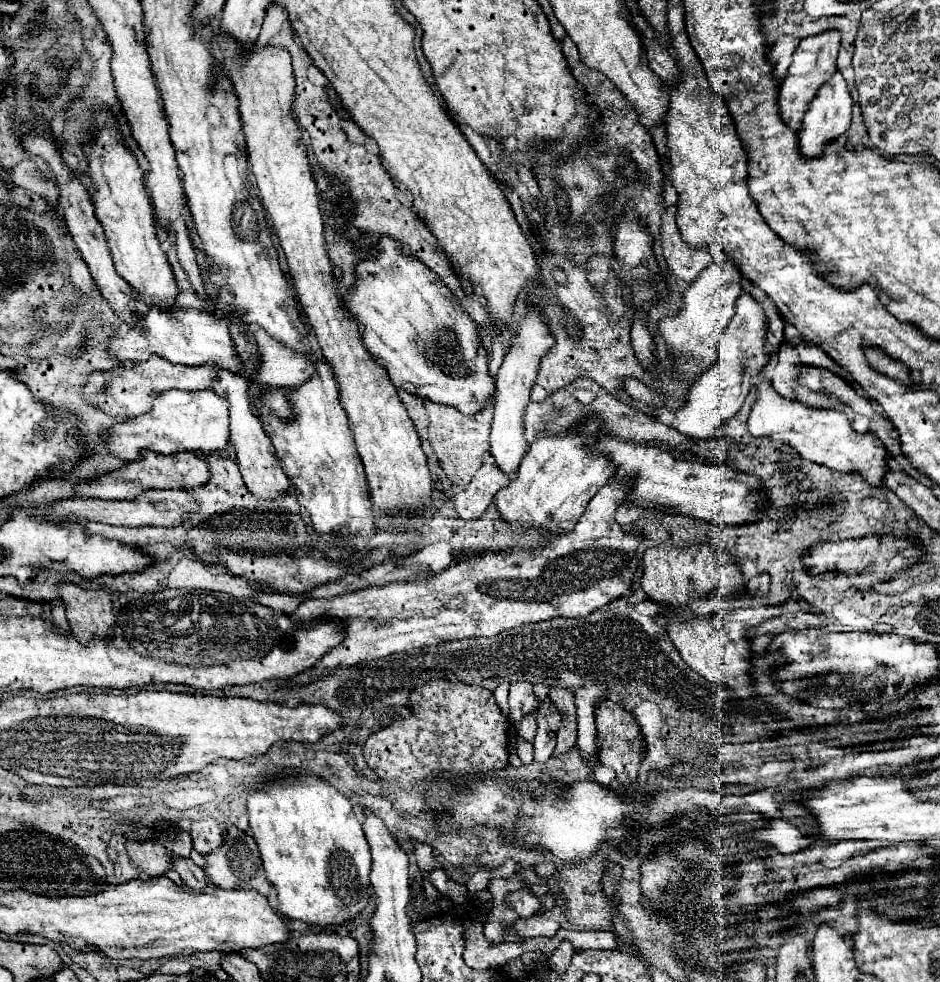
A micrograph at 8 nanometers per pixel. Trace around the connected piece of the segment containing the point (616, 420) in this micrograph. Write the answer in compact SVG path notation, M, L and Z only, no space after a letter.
M579 377L575 383L555 391L551 397L547 397L541 403L529 403L525 409L525 439L531 445L535 439L539 439L541 435L555 435L555 433L563 433L567 429L571 429L575 425L575 421L583 419L587 413L599 413L599 417L603 417L603 421L607 421L607 429L611 429L611 435L617 435L621 439L627 441L637 441L637 443L655 443L655 441L667 441L667 445L683 445L687 441L683 441L683 437L679 437L679 433L675 433L675 429L663 425L657 419L647 417L645 413L635 411L633 407L621 403L615 395L609 395L603 387L599 387L595 381Z

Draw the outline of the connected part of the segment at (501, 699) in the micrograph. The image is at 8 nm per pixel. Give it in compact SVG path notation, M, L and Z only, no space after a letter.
M503 681L495 691L493 691L493 695L495 695L495 699L497 699L497 705L501 705L501 709L503 709L503 713L509 713L509 705L507 705L507 693L509 693L509 683L507 681Z

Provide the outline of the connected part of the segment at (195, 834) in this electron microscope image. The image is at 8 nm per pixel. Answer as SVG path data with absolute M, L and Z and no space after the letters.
M203 817L191 823L193 849L197 849L201 855L217 849L223 843L223 835L225 835L223 825L213 817Z

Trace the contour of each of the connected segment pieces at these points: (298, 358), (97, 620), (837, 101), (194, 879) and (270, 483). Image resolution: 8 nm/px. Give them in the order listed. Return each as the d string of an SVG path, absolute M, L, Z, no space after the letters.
M255 329L255 339L261 353L261 367L257 369L257 375L253 375L257 383L267 383L271 387L287 387L299 385L313 375L315 367L305 355L285 349L275 339L269 339L263 329Z
M61 581L57 583L57 595L65 603L65 615L79 641L85 643L93 635L107 637L111 633L115 615L121 609L117 591L107 587L85 589L77 583Z
M835 71L831 75L831 79L817 89L817 95L813 97L813 101L811 101L811 105L809 105L809 109L807 109L805 117L803 117L803 125L801 125L801 131L799 131L799 147L801 147L803 157L821 155L823 147L831 139L841 137L849 129L851 107L853 107L853 101L851 101L851 95L847 91L845 79L843 79L843 75L839 71Z
M175 857L173 869L181 875L183 883L193 891L201 891L207 887L207 877L199 865L195 865L189 857Z
M219 369L217 377L211 381L211 391L215 391L219 397L229 401L229 429L231 429L231 445L235 447L237 453L237 465L241 469L243 481L247 485L247 489L255 495L255 497L277 497L283 491L291 489L291 483L287 479L287 475L283 473L279 459L275 455L275 447L271 443L271 439L267 437L261 421L253 415L251 411L251 403L247 397L247 381L241 373L233 373L227 369Z

